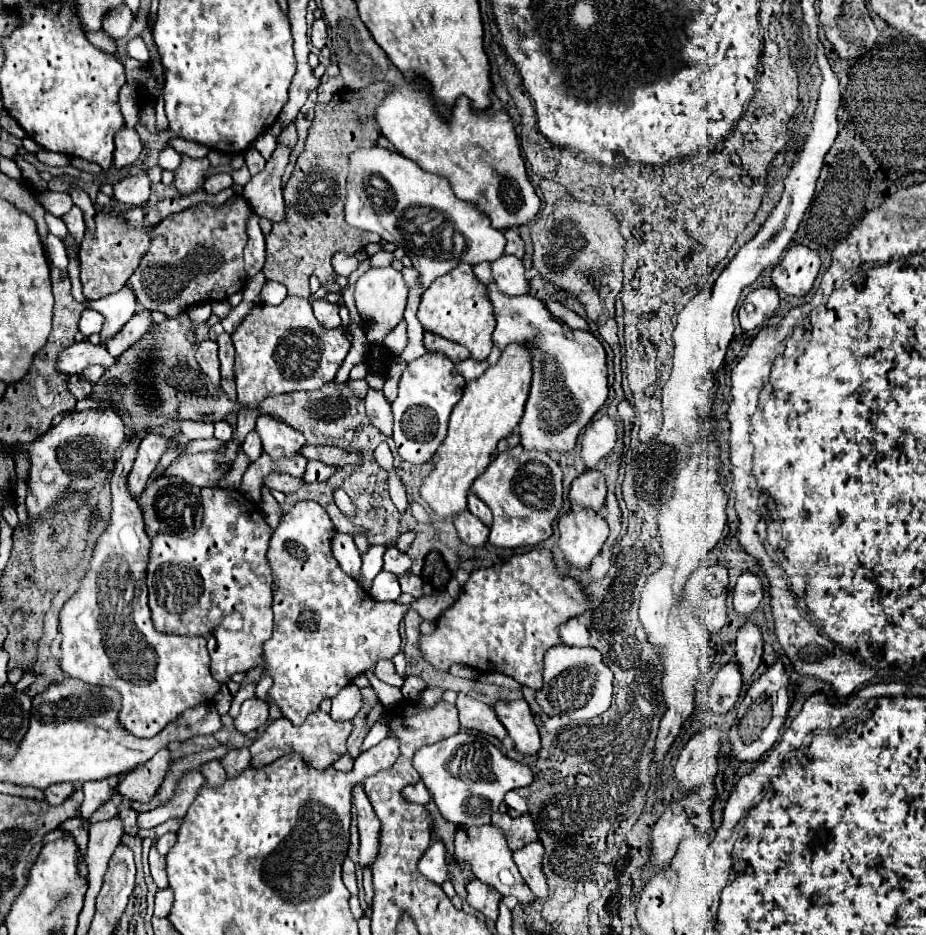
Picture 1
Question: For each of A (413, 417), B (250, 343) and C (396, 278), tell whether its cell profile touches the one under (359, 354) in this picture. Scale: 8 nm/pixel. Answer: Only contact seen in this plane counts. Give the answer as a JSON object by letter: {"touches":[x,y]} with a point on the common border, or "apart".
{"A":"apart","B":{"touches":[342,362]},"C":{"touches":[355,302]}}

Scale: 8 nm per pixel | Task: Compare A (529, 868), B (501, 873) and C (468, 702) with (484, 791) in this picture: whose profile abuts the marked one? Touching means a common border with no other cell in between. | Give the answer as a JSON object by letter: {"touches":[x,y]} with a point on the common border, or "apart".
{"A":"apart","B":{"touches":[473,825]},"C":{"touches":[471,730]}}

